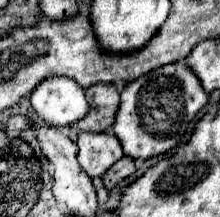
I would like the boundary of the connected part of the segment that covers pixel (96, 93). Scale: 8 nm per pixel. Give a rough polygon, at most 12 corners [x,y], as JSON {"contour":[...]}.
{"contour":[[115,84],[85,90],[89,114],[71,126],[79,132],[105,132],[113,126],[119,92]]}

